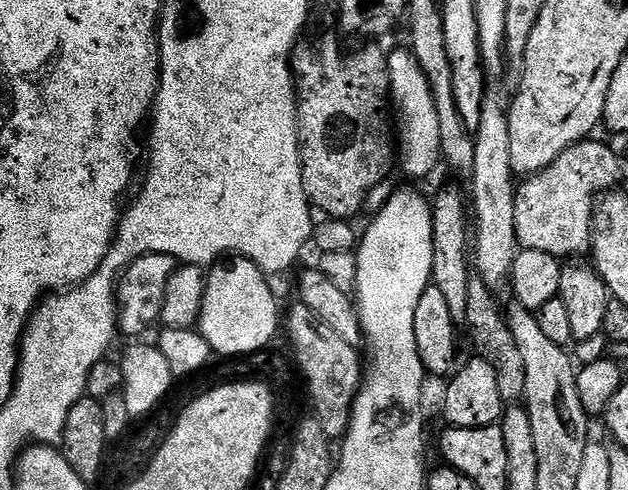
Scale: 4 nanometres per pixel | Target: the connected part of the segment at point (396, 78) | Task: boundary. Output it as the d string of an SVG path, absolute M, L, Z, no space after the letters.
M411 50L391 52L388 55L388 76L390 77L390 107L394 112L394 135L398 140L398 163L412 179L424 179L436 166L441 166L440 138L438 137L438 109L434 109L434 93L430 93L430 81L418 65Z

